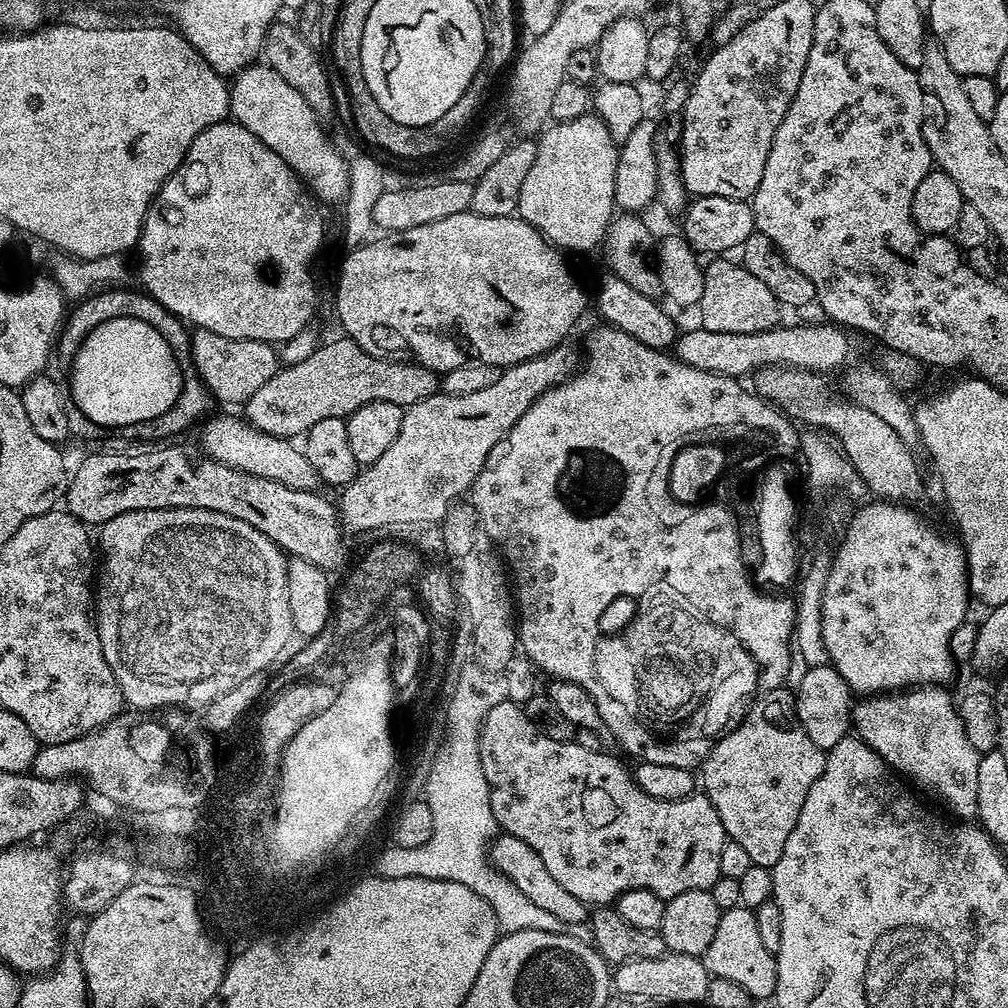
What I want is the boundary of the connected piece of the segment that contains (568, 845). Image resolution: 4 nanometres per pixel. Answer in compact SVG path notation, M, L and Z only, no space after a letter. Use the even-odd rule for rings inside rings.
M509 698L498 702L498 706L490 709L484 721L480 723L478 750L482 762L482 774L486 778L490 790L490 810L494 810L497 825L507 835L522 838L522 842L526 842L526 846L530 846L530 850L534 850L534 854L538 854L538 858L542 858L546 870L550 870L550 874L558 881L558 886L564 887L566 894L574 894L574 898L578 898L583 904L589 906L608 906L626 890L650 890L650 894L658 894L658 898L667 902L674 899L678 894L686 894L686 890L712 889L714 882L718 882L718 878L721 876L720 860L726 837L722 818L718 818L718 810L714 810L714 806L707 796L693 794L678 802L666 802L658 798L650 798L650 794L643 792L632 781L631 771L627 767L624 769L623 762L618 757L611 756L611 751L595 752L594 750L586 750L586 746L575 742L570 744L554 742L554 738L550 738L543 732L539 724L529 718L523 707L519 703L515 704L514 700Z

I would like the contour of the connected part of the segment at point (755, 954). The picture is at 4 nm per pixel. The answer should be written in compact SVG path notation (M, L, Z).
M743 906L723 909L718 930L714 933L710 946L706 946L702 959L709 977L717 976L735 982L742 986L742 990L746 990L746 994L752 996L753 1001L771 1001L775 997L778 982L776 958L773 952L766 950L758 935L758 922L753 909Z

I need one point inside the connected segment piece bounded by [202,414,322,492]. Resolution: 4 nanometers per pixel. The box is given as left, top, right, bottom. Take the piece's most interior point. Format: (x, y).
(234, 442)

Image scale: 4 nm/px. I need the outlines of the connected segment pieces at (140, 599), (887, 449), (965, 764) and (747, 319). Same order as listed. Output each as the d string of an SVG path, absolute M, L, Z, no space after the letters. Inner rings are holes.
M147 508L118 514L118 518L110 518L110 522L99 525L98 532L100 532L98 548L99 551L100 548L104 551L104 565L101 568L99 565L98 583L94 588L94 619L98 638L102 642L102 654L106 654L106 662L110 662L114 678L118 678L118 686L124 695L125 705L136 710L147 710L146 708L164 710L169 706L179 706L184 710L193 710L192 708L200 710L214 702L220 695L233 690L251 675L267 673L267 668L272 663L275 665L285 655L284 647L287 646L288 639L294 636L290 596L287 593L289 561L285 553L280 551L280 547L270 538L266 538L262 530L254 530L250 522L242 522L238 518L207 512L201 508Z
M758 368L754 379L755 391L780 408L793 421L833 432L840 439L840 451L852 465L855 475L860 475L861 482L873 492L873 497L899 502L905 506L919 505L919 500L924 496L924 480L920 477L920 468L916 465L915 458L912 457L913 449L908 448L907 443L902 442L898 434L886 422L882 422L877 414L848 400L844 400L844 403L838 402L836 397L830 395L828 384L824 381L827 379L804 368Z
M921 685L914 689L865 697L853 705L853 729L860 739L887 761L893 771L938 796L957 812L957 817L972 818L975 817L978 802L978 762L981 753L974 750L967 740L959 709L946 691L937 685Z
M712 258L704 268L702 298L698 305L700 311L699 327L706 330L718 330L718 334L758 334L781 323L780 301L770 294L769 288L759 278L754 278L743 263L732 258Z

